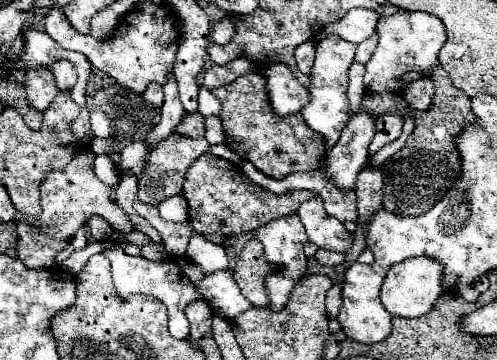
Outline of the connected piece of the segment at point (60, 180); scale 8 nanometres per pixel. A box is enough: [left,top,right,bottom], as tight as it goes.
[16,150,134,270]

